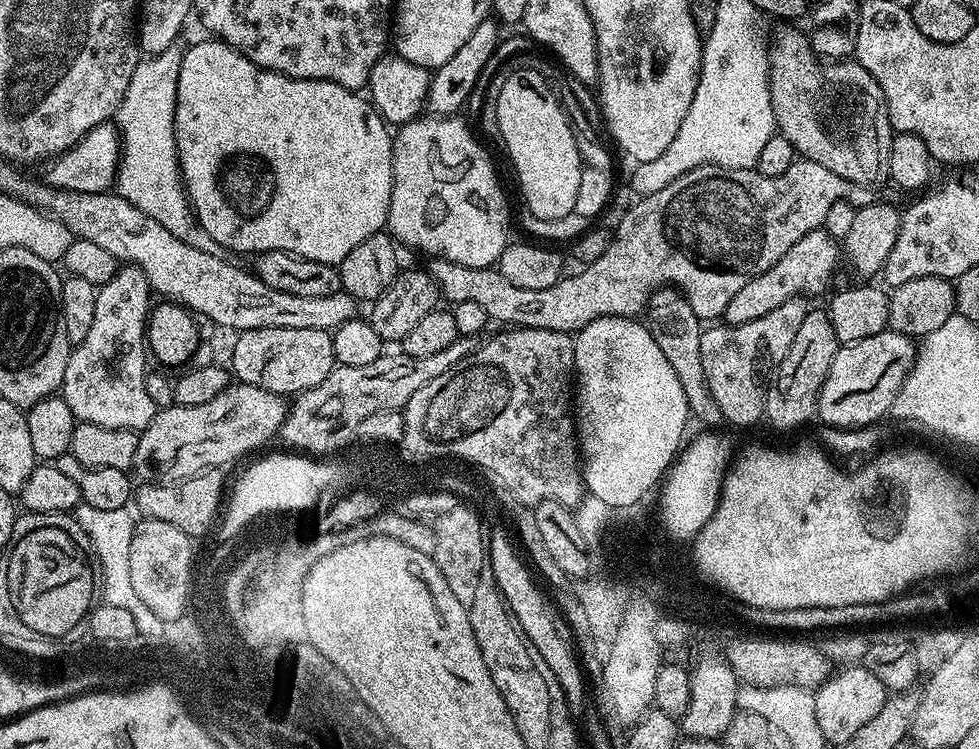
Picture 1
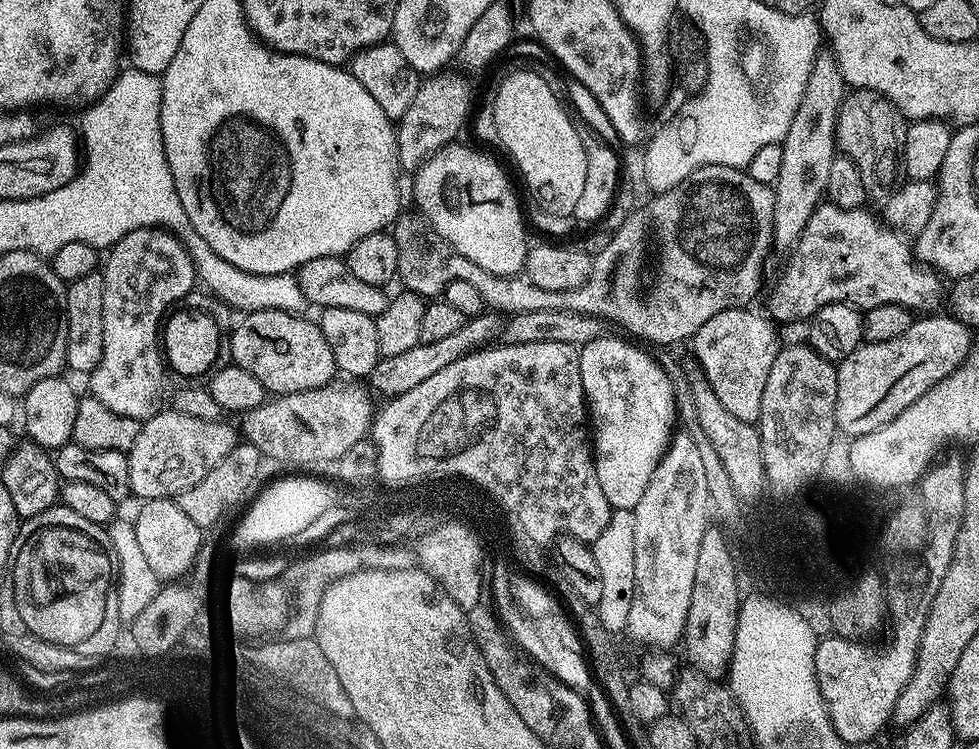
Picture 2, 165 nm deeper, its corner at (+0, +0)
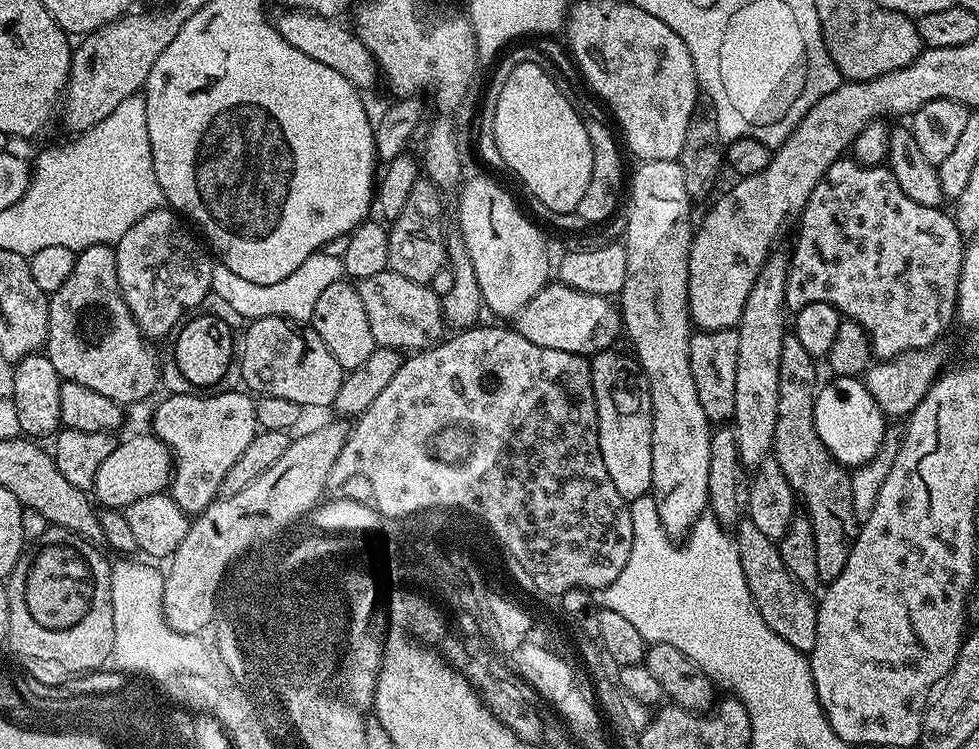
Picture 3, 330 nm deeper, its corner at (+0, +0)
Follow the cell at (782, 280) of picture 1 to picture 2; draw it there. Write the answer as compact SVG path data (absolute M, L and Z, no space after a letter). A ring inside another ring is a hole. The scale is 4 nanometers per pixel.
M822 202L814 214L810 214L810 222L806 222L806 230L800 235L800 241L791 253L792 262L772 296L771 315L781 325L792 324L795 320L807 322L818 309L827 304L850 304L861 310L897 304L913 314L932 314L939 309L936 307L943 300L945 303L946 284L944 288L940 281L941 273L936 268L921 263L913 245L909 241L907 244L904 241L907 239L896 228L879 215L876 217L868 211L867 207L843 208L838 204Z

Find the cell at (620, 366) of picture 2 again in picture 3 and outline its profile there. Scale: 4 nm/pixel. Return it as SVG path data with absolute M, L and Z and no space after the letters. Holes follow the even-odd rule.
M617 350L597 352L591 357L592 385L594 386L594 398L596 399L596 421L598 422L598 442L602 450L602 462L606 462L606 474L610 474L610 482L618 494L626 501L637 500L649 495L652 490L652 477L650 465L652 463L652 403L650 402L650 390L648 379L640 370L631 355L623 356Z

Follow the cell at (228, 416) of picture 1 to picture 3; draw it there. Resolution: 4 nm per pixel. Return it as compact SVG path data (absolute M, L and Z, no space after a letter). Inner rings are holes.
M151 434L132 436L129 440L121 439L117 443L116 449L104 459L102 466L98 469L98 474L94 478L90 492L94 497L95 503L101 509L127 510L134 502L138 502L138 498L150 498L150 494L164 492L172 483L173 471L172 454L157 436Z

